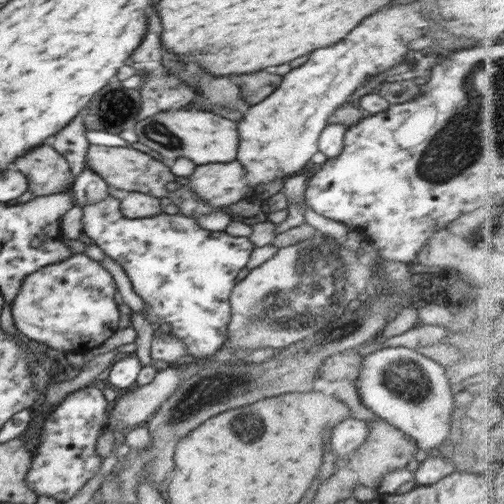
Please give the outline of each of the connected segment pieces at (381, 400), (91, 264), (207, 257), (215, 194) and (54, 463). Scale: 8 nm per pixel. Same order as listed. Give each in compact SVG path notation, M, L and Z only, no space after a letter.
M388 347L364 357L356 389L362 405L411 436L422 450L437 453L451 434L456 387L445 368L406 347Z
M85 253L73 254L66 260L45 264L24 278L11 304L14 324L20 333L32 338L33 344L54 353L86 352L102 345L118 331L116 289L112 275L97 260Z
M106 195L101 201L83 206L82 230L94 244L122 266L133 284L136 294L145 301L147 307L141 314L151 325L168 324L170 332L184 343L188 355L196 358L214 356L228 338L231 322L229 298L237 283L238 272L250 260L255 248L249 237L234 237L226 231L211 231L202 228L193 217L160 213L153 217L126 218L121 213L121 201Z
M237 160L196 166L194 174L188 176L196 196L210 206L228 207L244 199L250 190L246 169Z
M95 386L78 390L64 398L62 402L53 407L51 415L46 419L40 434L38 453L30 461L30 469L26 473L26 482L37 496L46 495L54 497L56 502L70 500L82 486L92 479L101 469L103 458L96 453L96 440L104 432L105 424L110 413L111 404L105 400L103 390Z

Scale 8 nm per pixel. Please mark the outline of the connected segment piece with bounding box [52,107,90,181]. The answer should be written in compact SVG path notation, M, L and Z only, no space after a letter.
M87 107L74 118L74 122L69 122L64 130L60 130L54 138L54 150L57 150L68 161L74 181L84 170L86 153L89 147L84 127L84 116L86 116Z

